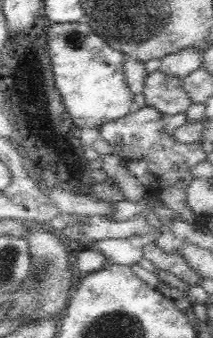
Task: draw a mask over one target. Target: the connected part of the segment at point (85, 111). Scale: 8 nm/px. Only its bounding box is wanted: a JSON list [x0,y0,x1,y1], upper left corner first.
[48,22,134,130]

